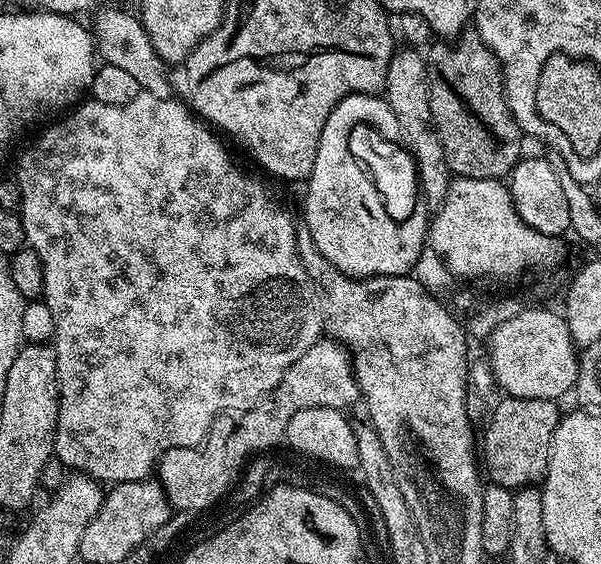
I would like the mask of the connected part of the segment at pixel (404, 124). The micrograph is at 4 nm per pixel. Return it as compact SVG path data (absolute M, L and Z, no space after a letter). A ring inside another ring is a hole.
M400 47L391 55L389 70L383 87L389 110L397 117L394 127L399 131L398 139L415 160L419 172L419 190L426 207L438 210L443 207L453 173L447 166L445 150L435 129L433 114L429 110L429 86L427 85L427 61L416 49Z

